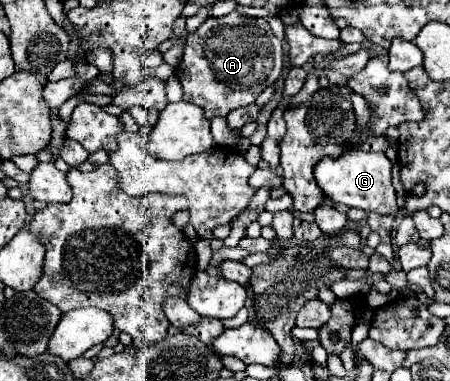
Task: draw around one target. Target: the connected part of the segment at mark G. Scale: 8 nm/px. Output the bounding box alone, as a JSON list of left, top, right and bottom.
[316,153,398,215]

